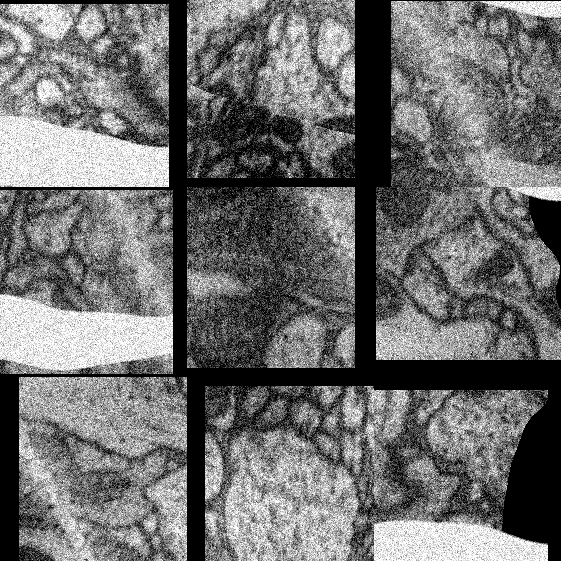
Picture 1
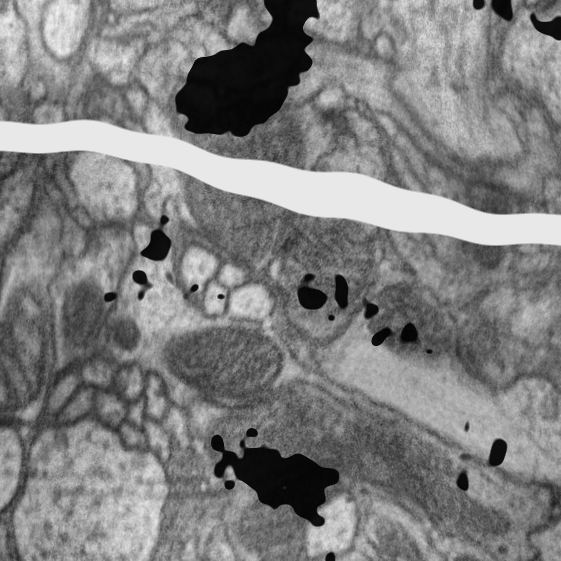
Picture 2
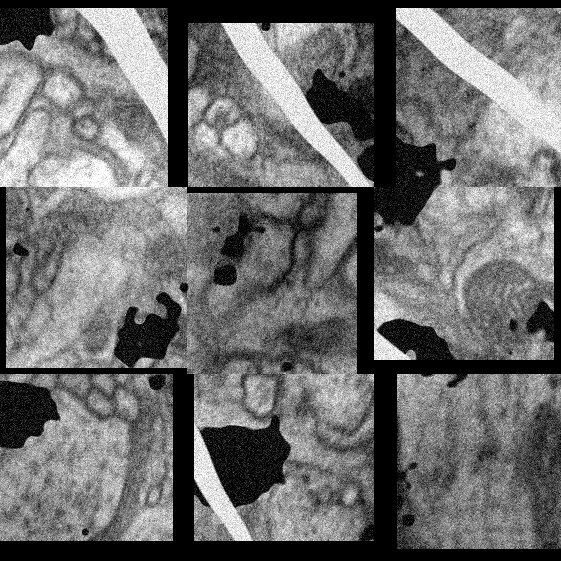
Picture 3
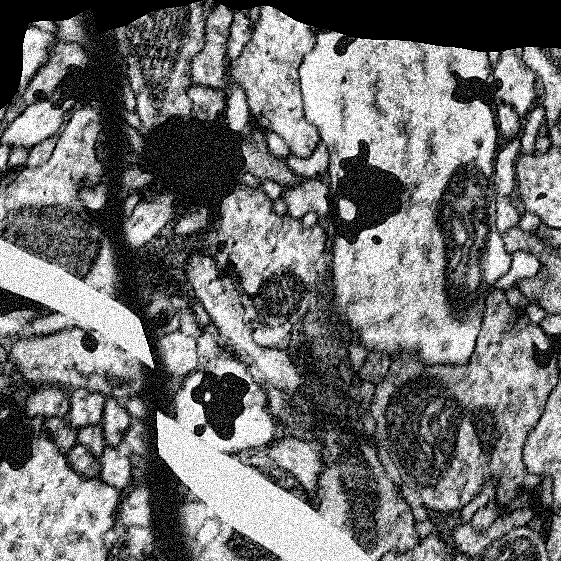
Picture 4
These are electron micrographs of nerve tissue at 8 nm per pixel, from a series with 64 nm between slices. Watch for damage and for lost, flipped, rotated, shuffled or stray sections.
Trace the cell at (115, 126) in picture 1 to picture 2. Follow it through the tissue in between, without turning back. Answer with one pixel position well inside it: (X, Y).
(390, 126)

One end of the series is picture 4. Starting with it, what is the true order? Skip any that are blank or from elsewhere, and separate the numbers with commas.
4, 3, 2, 1

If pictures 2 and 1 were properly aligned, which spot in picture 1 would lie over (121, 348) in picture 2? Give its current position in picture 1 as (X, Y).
(279, 140)

